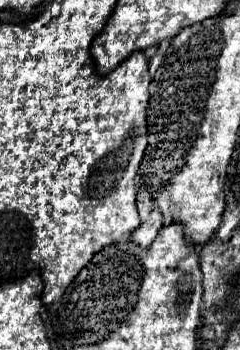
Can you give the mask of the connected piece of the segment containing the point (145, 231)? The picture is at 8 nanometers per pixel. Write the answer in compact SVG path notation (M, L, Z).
M141 189L137 195L137 211L141 217L139 227L133 231L131 239L139 243L141 247L147 247L157 237L159 229L163 227L163 215L161 209L153 203L149 189Z

